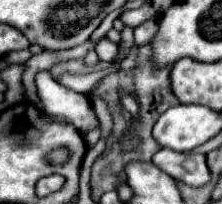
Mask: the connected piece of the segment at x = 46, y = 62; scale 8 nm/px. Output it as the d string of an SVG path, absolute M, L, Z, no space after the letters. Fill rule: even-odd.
M84 43L84 45L74 47L74 49L68 49L68 51L42 51L42 53L38 53L38 55L32 55L32 57L24 63L24 75L22 75L22 77L24 77L24 87L26 87L26 99L28 99L30 103L34 103L34 105L42 111L42 107L40 107L40 103L38 103L35 85L36 73L50 69L56 61L84 57L90 47L92 47L90 43Z

